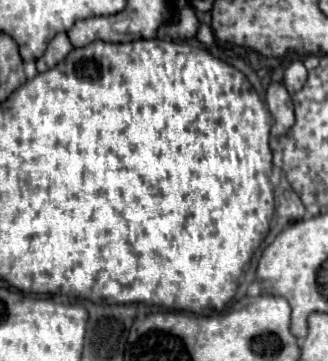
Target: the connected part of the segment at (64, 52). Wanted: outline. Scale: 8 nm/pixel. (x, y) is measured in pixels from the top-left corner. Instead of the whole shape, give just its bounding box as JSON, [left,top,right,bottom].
[44,32,72,68]

